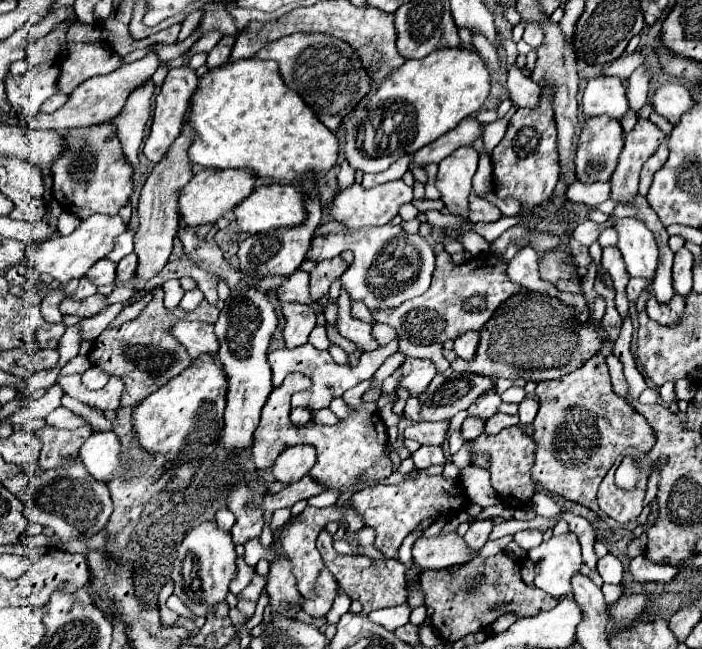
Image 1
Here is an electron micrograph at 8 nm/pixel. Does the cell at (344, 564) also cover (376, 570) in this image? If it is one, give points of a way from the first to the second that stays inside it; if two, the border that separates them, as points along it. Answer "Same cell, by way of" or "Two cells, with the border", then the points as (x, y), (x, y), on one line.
Same cell, by way of (362, 581)

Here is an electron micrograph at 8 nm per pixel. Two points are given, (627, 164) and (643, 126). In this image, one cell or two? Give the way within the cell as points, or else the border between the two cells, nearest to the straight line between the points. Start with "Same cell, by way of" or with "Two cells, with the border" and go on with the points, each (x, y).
Same cell, by way of (635, 143)

